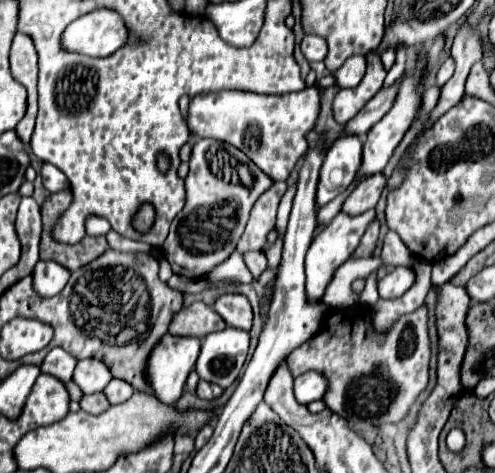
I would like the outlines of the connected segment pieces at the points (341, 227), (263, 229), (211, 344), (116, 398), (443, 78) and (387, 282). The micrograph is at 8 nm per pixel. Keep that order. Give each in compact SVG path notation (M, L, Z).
M368 210L360 216L342 216L342 212L328 224L324 226L324 230L320 230L312 240L312 246L306 254L306 298L308 302L320 302L324 292L326 292L326 286L332 282L334 278L334 272L338 270L338 266L342 266L350 256L352 252L356 250L366 226L372 222L372 218L376 216L374 210Z
M284 182L272 184L272 188L266 190L255 202L250 220L246 224L246 232L242 234L238 242L240 254L244 254L246 250L264 250L266 236L274 228L278 205L286 188L288 186Z
M226 328L212 332L202 340L202 352L196 362L200 380L228 388L240 374L248 354L248 332L238 328Z
M110 380L110 384L104 388L104 396L106 400L114 406L114 404L122 404L132 396L132 388L130 384L124 384L124 380Z
M450 56L450 58L440 66L440 70L438 70L438 76L436 76L438 86L444 86L444 84L452 78L452 74L454 74L454 58Z
M404 266L394 268L382 280L378 280L380 298L384 298L384 300L400 298L414 284L414 278L416 278L416 274L410 268L404 268Z

